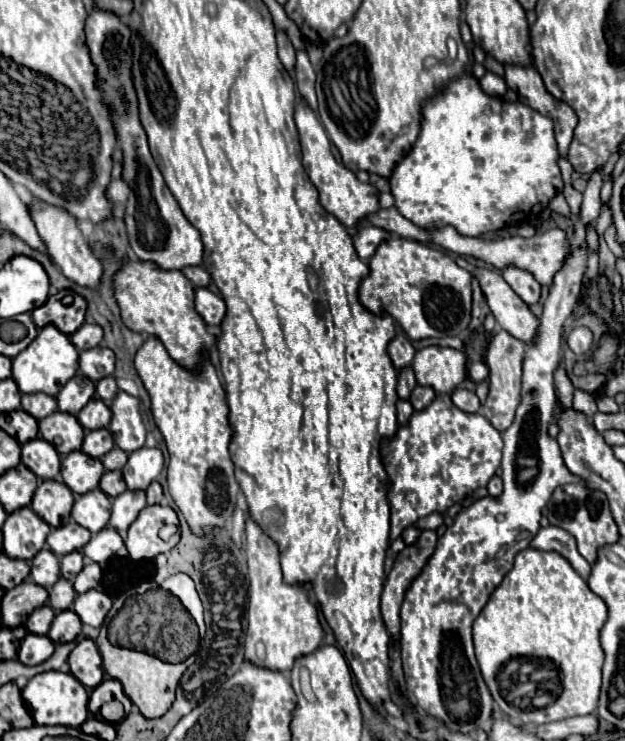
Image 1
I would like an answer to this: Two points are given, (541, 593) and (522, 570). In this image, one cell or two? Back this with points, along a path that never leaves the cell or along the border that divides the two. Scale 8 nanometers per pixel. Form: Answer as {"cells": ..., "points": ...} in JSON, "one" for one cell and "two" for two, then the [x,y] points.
{"cells":"one","points":[[540,594]]}

